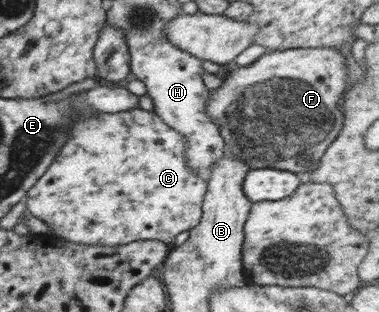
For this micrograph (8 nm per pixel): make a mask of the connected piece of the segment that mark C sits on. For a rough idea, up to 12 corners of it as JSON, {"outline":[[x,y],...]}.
{"outline":[[139,107],[78,116],[27,192],[71,243],[200,224],[185,136]]}

